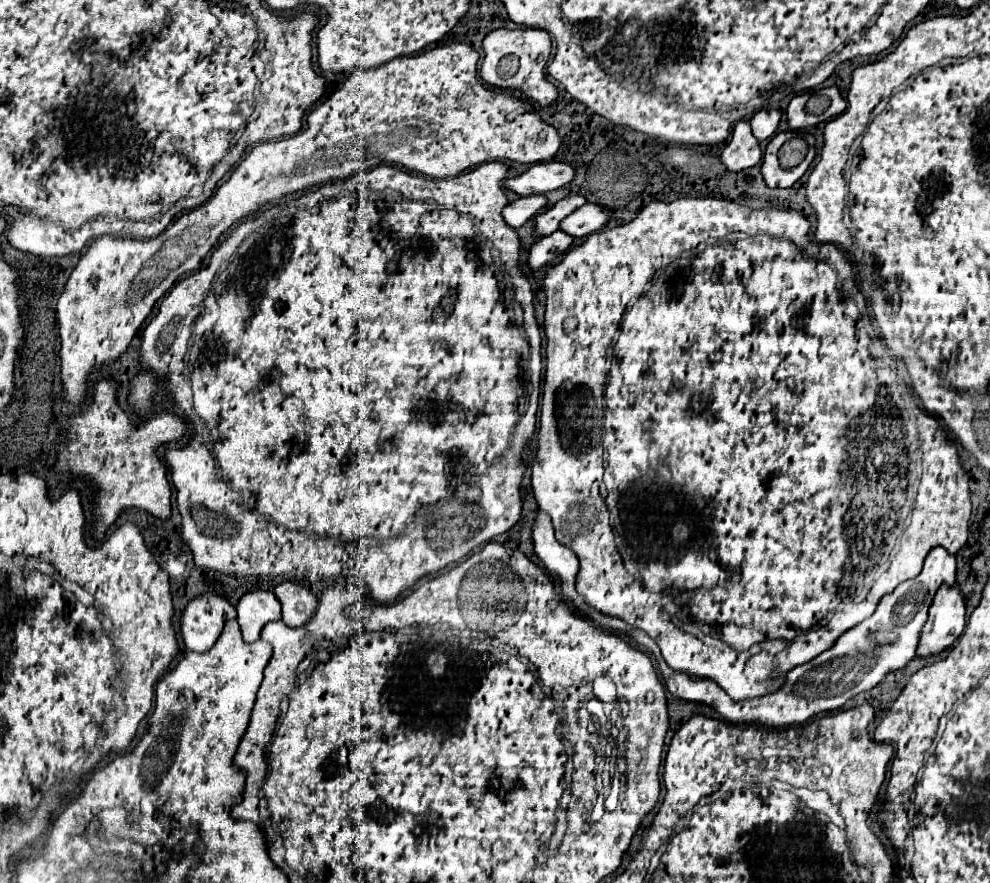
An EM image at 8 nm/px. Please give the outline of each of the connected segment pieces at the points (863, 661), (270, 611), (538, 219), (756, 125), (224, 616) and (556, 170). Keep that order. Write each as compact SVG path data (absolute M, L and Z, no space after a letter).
M932 548L926 556L922 572L902 582L892 594L884 596L876 608L876 612L866 618L862 624L854 626L852 630L844 632L834 648L822 652L814 660L796 666L788 672L788 680L782 686L780 692L774 692L770 696L754 698L754 700L742 700L734 702L718 684L712 680L700 680L692 682L688 676L682 676L682 672L674 672L664 662L659 647L654 644L654 659L660 666L662 680L666 690L686 702L700 702L706 706L712 706L724 720L732 724L762 724L768 728L780 728L788 724L804 724L816 714L838 710L844 706L846 700L852 696L866 692L880 684L886 674L896 672L904 668L916 654L916 640L922 624L926 622L926 612L932 604L934 594L942 584L952 586L956 582L956 558L946 554L944 548Z
M266 590L244 594L236 606L236 612L238 612L238 624L242 628L244 642L256 642L260 638L264 624L272 620L280 620L278 600L272 592Z
M568 196L558 200L552 208L546 212L540 212L534 216L534 234L536 236L550 236L552 232L558 230L558 224L576 208L580 208L586 200L582 196Z
M762 108L760 112L756 112L750 120L752 124L752 132L754 136L762 142L762 140L768 140L770 136L774 136L776 128L778 128L778 122L780 122L780 110L774 110L774 108Z
M202 594L190 600L180 618L182 642L192 652L204 652L214 646L228 620L234 620L236 612L230 602L216 594Z
M540 162L530 166L520 176L506 178L504 186L508 190L526 190L516 192L518 196L530 196L530 194L546 194L550 190L558 190L564 184L568 184L574 178L574 170L570 164L564 162Z

